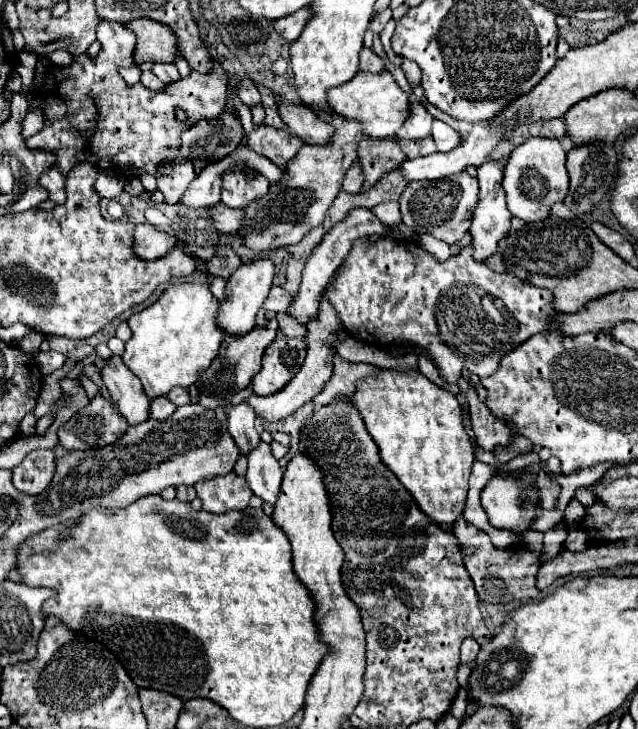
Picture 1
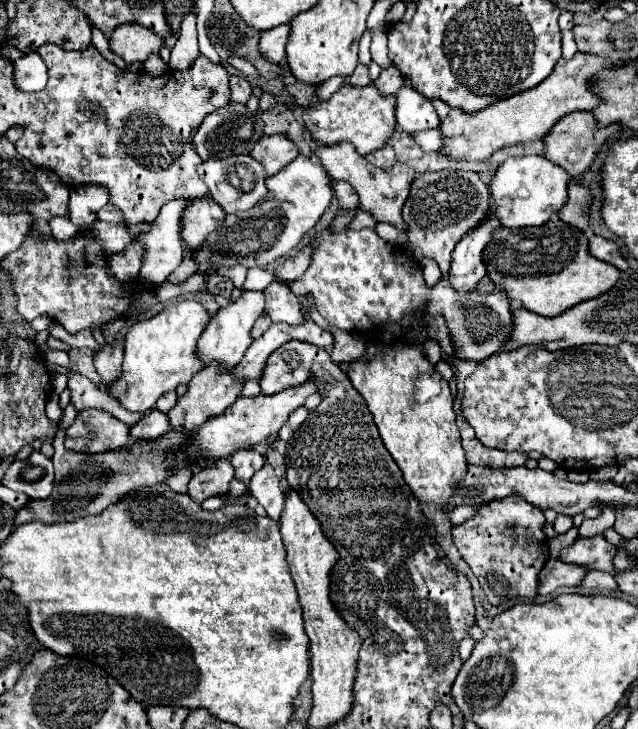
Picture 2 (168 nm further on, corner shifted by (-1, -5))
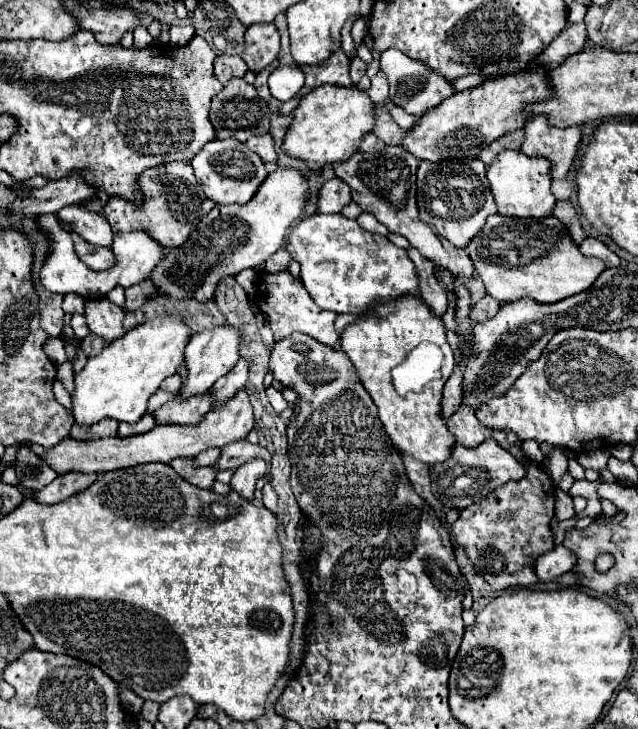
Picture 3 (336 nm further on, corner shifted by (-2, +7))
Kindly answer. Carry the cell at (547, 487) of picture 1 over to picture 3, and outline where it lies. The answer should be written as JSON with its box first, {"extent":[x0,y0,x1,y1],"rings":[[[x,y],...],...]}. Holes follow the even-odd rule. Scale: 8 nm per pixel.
{"extent":[446,404,556,590],"rings":[[[460,404],[460,408],[446,420],[446,424],[450,432],[454,432],[456,442],[462,442],[465,447],[475,447],[482,444],[486,438],[494,438],[502,448],[512,452],[526,466],[528,474],[524,480],[508,482],[496,488],[494,492],[490,492],[490,496],[482,498],[478,504],[464,508],[460,512],[460,518],[452,524],[452,534],[456,542],[466,550],[476,572],[492,586],[492,590],[506,590],[512,586],[536,584],[538,578],[534,574],[534,562],[538,556],[554,548],[550,520],[554,518],[556,490],[552,486],[550,476],[540,468],[540,464],[530,462],[520,452],[520,440],[514,434],[484,428],[476,420],[474,410],[470,406]]]}

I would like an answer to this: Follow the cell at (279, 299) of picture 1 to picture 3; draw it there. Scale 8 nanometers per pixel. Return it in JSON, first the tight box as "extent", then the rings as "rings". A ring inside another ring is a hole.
{"extent":[257,272,340,346],"rings":[[[278,272],[278,274],[263,274],[258,282],[257,306],[262,310],[270,322],[270,328],[274,332],[274,340],[282,340],[286,336],[290,336],[292,332],[304,332],[312,338],[316,338],[322,344],[334,346],[340,340],[340,334],[334,330],[334,312],[322,310],[314,304],[314,300],[310,298],[310,294],[306,292],[304,284],[300,280],[296,280],[290,272]]]}

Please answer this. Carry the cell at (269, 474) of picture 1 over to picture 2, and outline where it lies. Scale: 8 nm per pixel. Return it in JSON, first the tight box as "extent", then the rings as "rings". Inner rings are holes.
{"extent":[249,464,285,520],"rings":[[[265,464],[251,480],[249,484],[249,492],[257,498],[257,502],[267,510],[271,520],[279,520],[281,512],[283,512],[283,504],[285,504],[285,494],[279,486],[279,478],[275,474],[275,470]]]}

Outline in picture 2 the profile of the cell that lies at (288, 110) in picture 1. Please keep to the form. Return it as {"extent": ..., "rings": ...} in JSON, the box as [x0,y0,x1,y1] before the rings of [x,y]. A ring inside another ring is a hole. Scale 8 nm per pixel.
{"extent":[315,144,415,232],"rings":[[[351,144],[339,146],[317,146],[315,156],[321,160],[321,166],[327,170],[331,180],[345,180],[349,182],[355,192],[359,194],[359,208],[369,212],[377,222],[387,222],[401,232],[407,232],[407,224],[403,222],[401,208],[409,196],[411,182],[415,180],[415,170],[407,164],[393,164],[391,168],[377,168],[369,164],[363,156],[357,156],[357,150]]]}

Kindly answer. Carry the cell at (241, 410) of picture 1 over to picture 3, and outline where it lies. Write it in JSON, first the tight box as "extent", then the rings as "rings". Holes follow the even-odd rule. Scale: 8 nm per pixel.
{"extent":[230,458,268,500],"rings":[[[252,458],[248,462],[244,462],[232,476],[230,488],[240,492],[246,500],[254,498],[254,488],[258,478],[262,478],[268,472],[268,464],[262,458]]]}

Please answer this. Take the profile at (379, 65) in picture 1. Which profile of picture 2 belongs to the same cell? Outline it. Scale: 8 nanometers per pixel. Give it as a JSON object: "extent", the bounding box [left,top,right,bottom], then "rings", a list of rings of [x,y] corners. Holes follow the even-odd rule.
{"extent":[349,64,371,86],"rings":[[[359,64],[355,68],[355,72],[349,76],[349,84],[351,86],[367,86],[371,80],[369,80],[369,72],[367,72],[367,66]]]}

